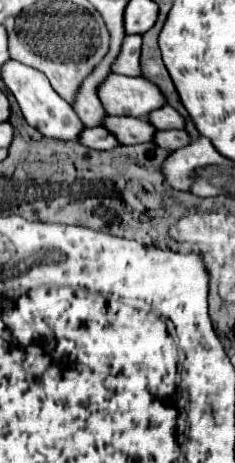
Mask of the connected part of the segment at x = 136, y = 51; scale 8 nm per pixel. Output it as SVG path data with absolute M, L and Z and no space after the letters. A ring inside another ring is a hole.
M126 36L122 42L122 50L118 58L114 60L114 74L124 74L124 76L138 76L140 74L140 44L142 36Z

